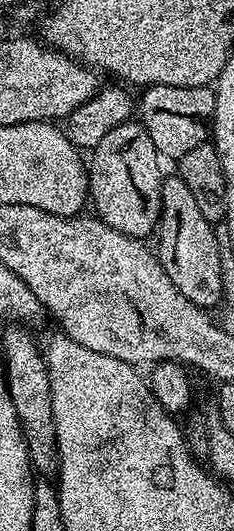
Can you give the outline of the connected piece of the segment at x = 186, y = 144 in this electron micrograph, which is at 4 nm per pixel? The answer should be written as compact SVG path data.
M162 83L144 88L145 96L139 99L139 119L145 124L151 141L155 141L158 156L165 155L173 161L179 161L195 145L210 142L213 130L213 110L217 97L212 86L204 87L168 87Z

